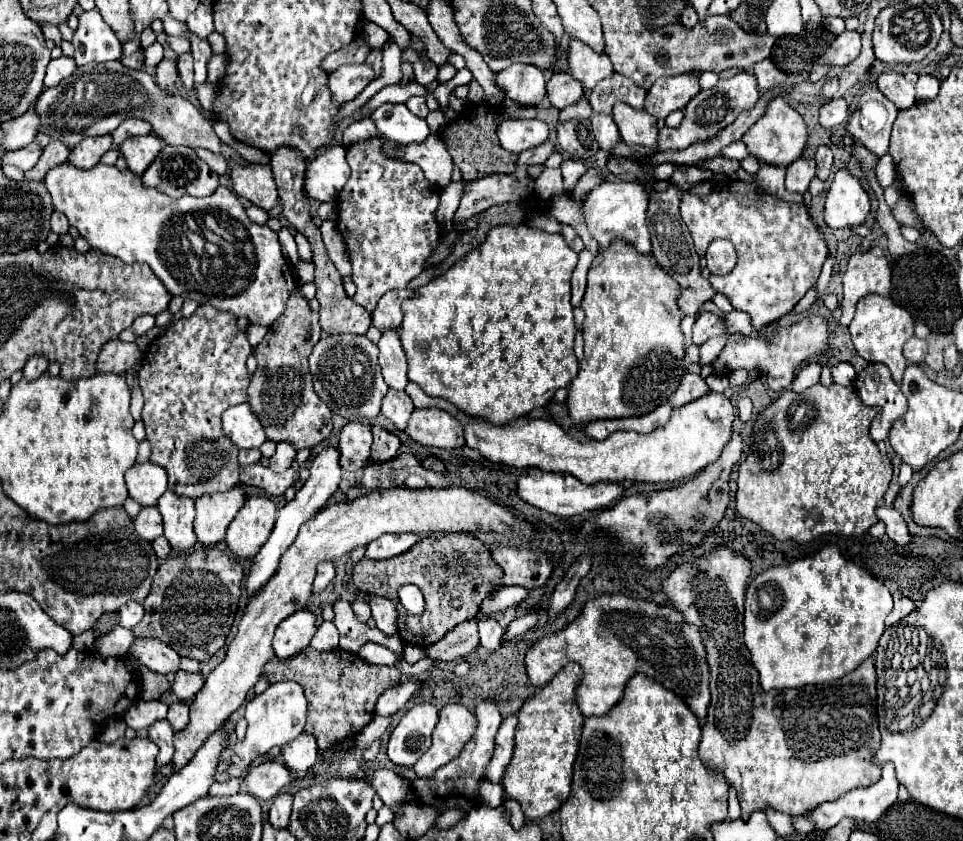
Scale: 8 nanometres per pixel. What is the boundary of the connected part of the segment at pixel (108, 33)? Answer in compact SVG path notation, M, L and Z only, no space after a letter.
M97 8L87 10L79 16L79 26L73 32L71 44L75 48L73 58L77 64L107 62L121 58L121 44L117 36L113 36L113 28L105 24Z

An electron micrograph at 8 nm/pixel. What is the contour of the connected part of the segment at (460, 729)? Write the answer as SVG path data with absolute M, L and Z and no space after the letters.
M447 704L439 710L431 748L417 760L415 774L429 778L437 768L455 760L477 728L477 718L463 704Z

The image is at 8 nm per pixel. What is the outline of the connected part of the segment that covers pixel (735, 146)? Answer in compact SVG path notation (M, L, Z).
M737 140L737 142L733 142L733 144L729 144L725 150L723 150L723 156L725 158L735 158L735 160L743 160L745 156L747 156L747 148L745 148L745 144L741 142L741 140Z

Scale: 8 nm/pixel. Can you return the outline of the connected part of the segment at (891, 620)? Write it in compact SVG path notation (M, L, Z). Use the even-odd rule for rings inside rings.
M893 594L893 602L895 602L895 608L893 608L893 612L885 620L886 627L900 622L905 616L909 616L911 610L915 610L915 604L907 596L903 596L903 594Z

